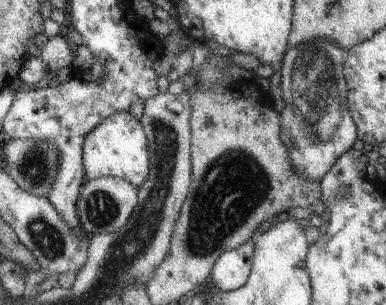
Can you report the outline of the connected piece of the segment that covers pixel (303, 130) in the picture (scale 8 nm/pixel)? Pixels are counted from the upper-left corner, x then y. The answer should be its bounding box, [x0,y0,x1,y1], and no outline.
[281,40,357,182]

